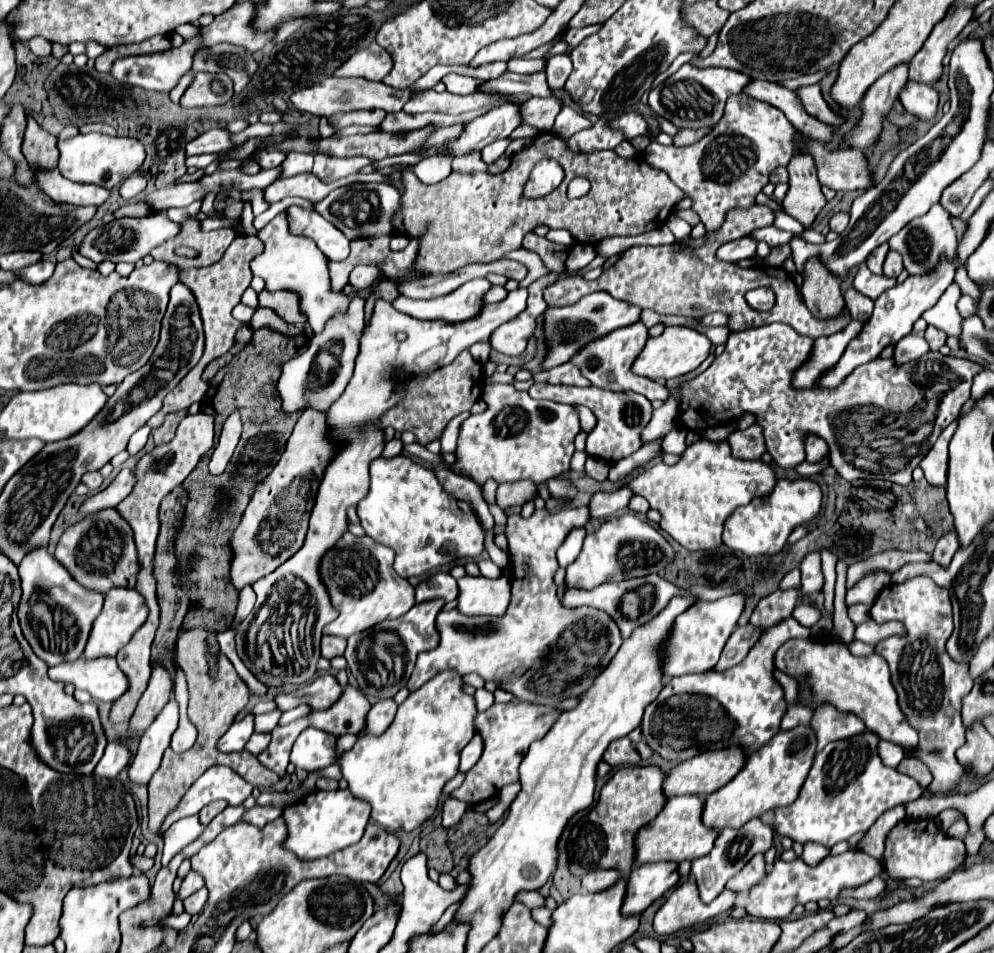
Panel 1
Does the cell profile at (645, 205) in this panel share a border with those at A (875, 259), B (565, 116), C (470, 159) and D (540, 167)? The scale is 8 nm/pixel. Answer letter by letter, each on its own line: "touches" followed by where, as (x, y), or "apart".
A: apart
B: touches (558, 135)
C: touches (470, 171)
D: touches (529, 174)

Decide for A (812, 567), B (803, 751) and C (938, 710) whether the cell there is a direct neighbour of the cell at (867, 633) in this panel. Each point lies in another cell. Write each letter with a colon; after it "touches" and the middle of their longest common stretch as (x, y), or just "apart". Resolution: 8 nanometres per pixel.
A: apart
B: apart
C: touches (884, 623)

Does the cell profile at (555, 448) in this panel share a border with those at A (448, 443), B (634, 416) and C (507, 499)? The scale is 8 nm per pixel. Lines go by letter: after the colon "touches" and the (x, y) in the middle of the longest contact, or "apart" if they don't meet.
A: touches (458, 434)
B: touches (549, 399)
C: touches (518, 480)

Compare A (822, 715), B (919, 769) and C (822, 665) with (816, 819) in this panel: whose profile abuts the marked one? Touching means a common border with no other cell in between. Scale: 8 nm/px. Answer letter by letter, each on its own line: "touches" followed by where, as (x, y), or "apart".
A: touches (842, 739)
B: touches (909, 777)
C: touches (874, 734)

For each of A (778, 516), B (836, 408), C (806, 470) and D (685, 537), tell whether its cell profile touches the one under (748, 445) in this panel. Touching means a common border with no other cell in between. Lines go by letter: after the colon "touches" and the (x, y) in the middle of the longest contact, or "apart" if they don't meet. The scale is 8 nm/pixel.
A: apart
B: touches (762, 434)
C: apart
D: touches (738, 457)

